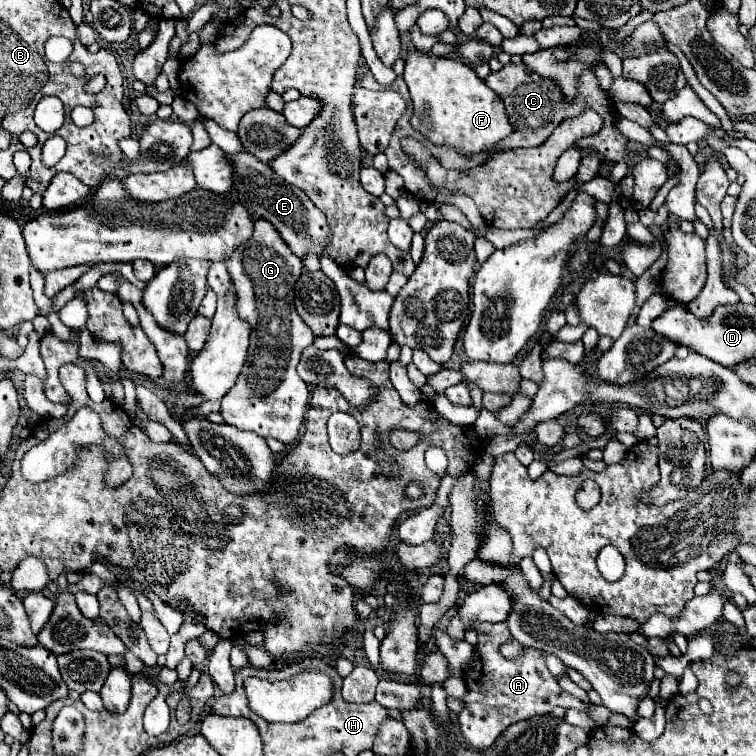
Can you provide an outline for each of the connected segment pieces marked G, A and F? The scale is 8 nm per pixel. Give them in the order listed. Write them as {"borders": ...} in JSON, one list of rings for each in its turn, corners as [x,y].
{"borders":[[[[255,219],[253,237],[245,245],[239,245],[239,249],[235,249],[235,253],[225,261],[225,265],[237,293],[237,315],[251,325],[251,339],[249,339],[251,343],[247,351],[247,363],[243,365],[237,383],[221,399],[221,415],[225,423],[237,429],[253,431],[261,437],[273,437],[283,445],[293,445],[299,439],[299,431],[309,401],[309,389],[307,383],[297,375],[297,363],[301,359],[303,349],[311,345],[315,339],[315,335],[311,333],[311,329],[307,329],[305,321],[299,317],[295,309],[293,287],[303,269],[301,259],[291,253],[287,243],[279,237],[279,233],[269,221]]],[[[505,623],[475,625],[475,631],[479,631],[479,645],[475,647],[473,661],[465,671],[465,683],[467,683],[469,695],[463,699],[465,709],[459,713],[459,719],[457,719],[461,725],[459,729],[465,741],[471,745],[471,749],[475,751],[489,749],[493,741],[501,735],[501,731],[505,731],[509,725],[549,713],[555,705],[565,709],[573,707],[573,709],[585,711],[585,703],[565,693],[557,685],[555,677],[551,677],[541,651],[529,647],[525,655],[515,661],[507,661],[501,657],[499,645],[513,639]]],[[[411,49],[407,53],[403,79],[413,99],[411,125],[435,145],[453,145],[459,153],[473,155],[489,149],[513,131],[503,101],[459,59]]]]}

